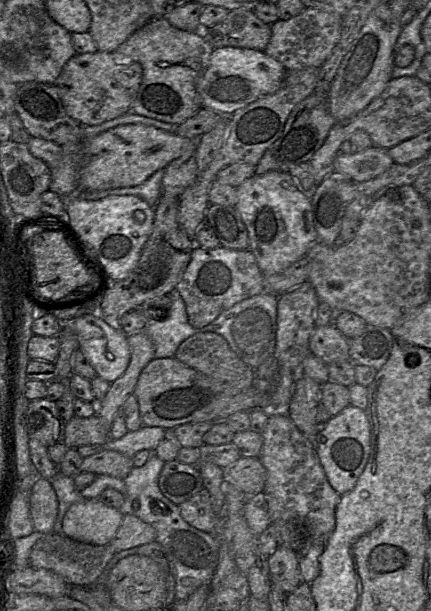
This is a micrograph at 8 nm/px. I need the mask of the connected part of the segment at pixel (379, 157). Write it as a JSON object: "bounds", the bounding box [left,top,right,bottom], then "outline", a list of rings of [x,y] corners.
{"bounds":[333,146,393,183],"outline":[[[371,146],[351,155],[338,152],[333,167],[337,175],[347,176],[352,181],[361,183],[377,177],[393,163],[386,149]]]}

